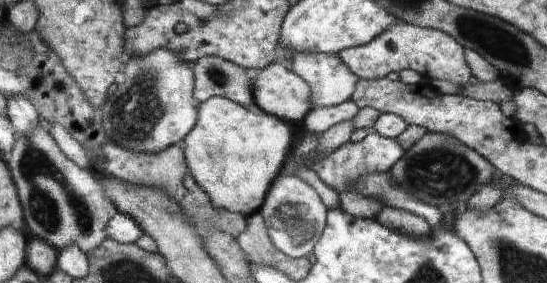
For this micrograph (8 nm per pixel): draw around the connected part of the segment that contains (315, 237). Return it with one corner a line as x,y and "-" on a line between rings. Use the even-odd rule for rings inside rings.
284,174
272,183
272,191
268,191
268,203
260,207
262,215
268,215
268,233
270,241
276,248
293,258
308,256
318,245
322,237
322,229
326,223
326,207
320,201
316,189
294,174

